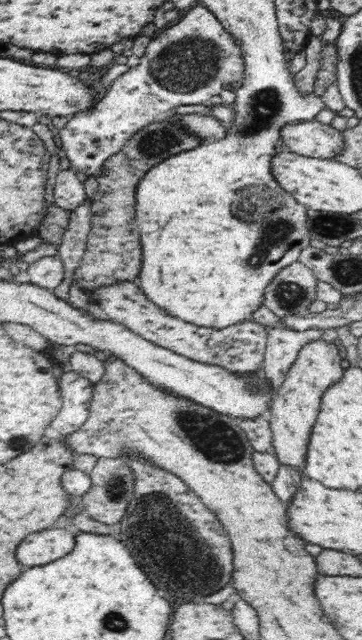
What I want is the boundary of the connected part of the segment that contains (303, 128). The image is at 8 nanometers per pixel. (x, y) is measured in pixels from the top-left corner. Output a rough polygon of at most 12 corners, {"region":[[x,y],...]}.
{"region":[[317,119],[285,125],[290,153],[335,160],[342,131]]}

